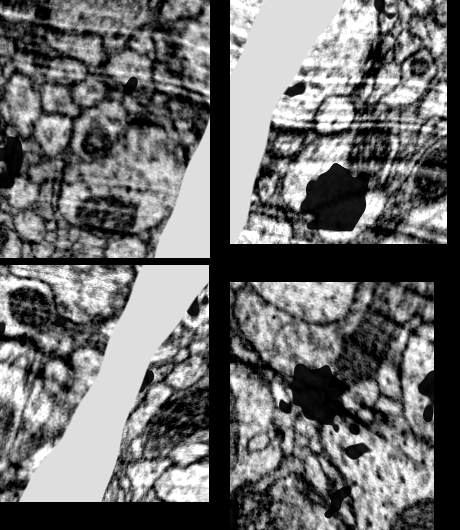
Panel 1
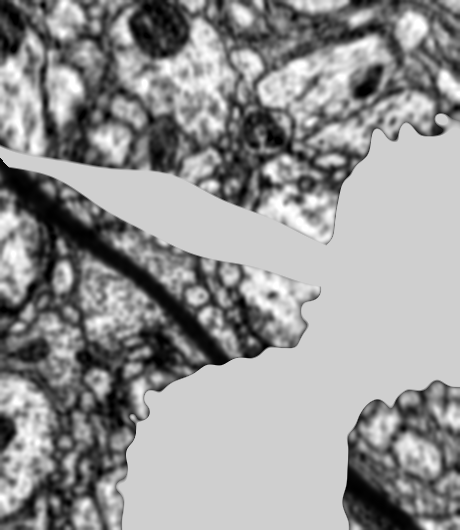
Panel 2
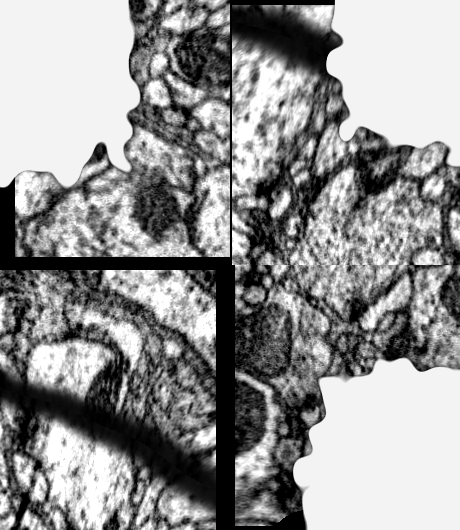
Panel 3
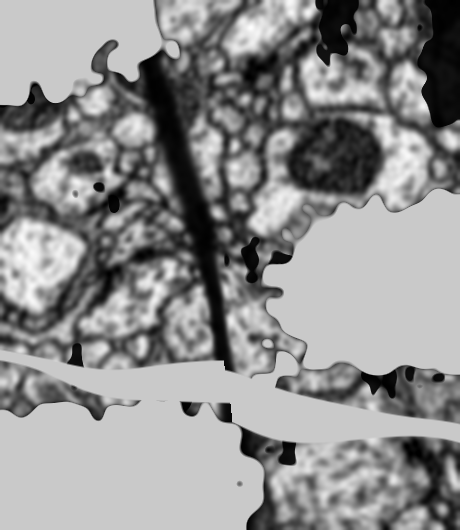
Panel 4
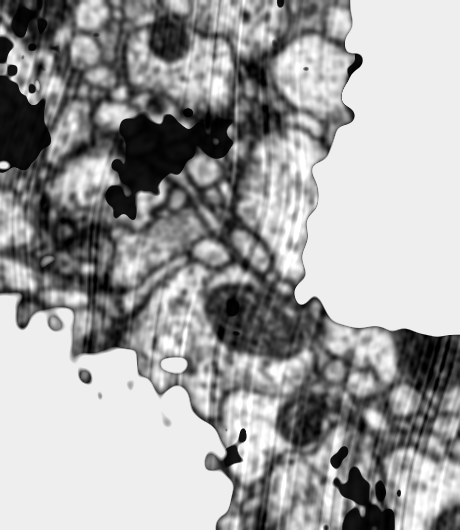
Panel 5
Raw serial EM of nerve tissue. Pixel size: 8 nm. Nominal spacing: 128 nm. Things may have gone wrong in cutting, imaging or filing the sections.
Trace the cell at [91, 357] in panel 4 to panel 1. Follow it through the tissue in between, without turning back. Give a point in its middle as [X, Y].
[188, 373]

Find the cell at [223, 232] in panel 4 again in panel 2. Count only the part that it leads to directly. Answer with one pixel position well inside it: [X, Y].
[197, 295]

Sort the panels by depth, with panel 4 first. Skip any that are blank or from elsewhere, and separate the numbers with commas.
4, 5, 1, 3, 2

